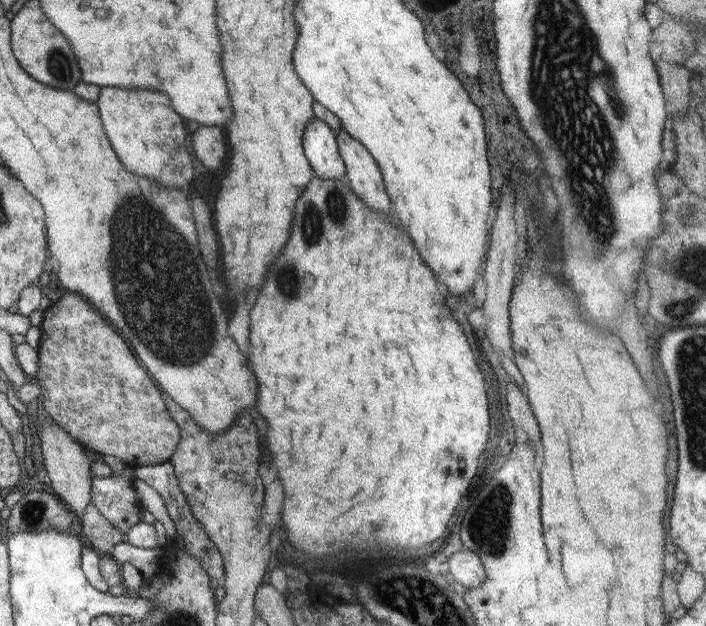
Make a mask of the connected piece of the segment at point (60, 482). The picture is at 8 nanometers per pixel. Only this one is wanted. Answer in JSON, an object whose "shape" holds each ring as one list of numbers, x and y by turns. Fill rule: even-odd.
{"shape":[[47,417,39,427,43,466,47,471,53,496,63,503,77,518,82,518,90,502,91,474,90,460,83,454,83,448,57,423]]}

